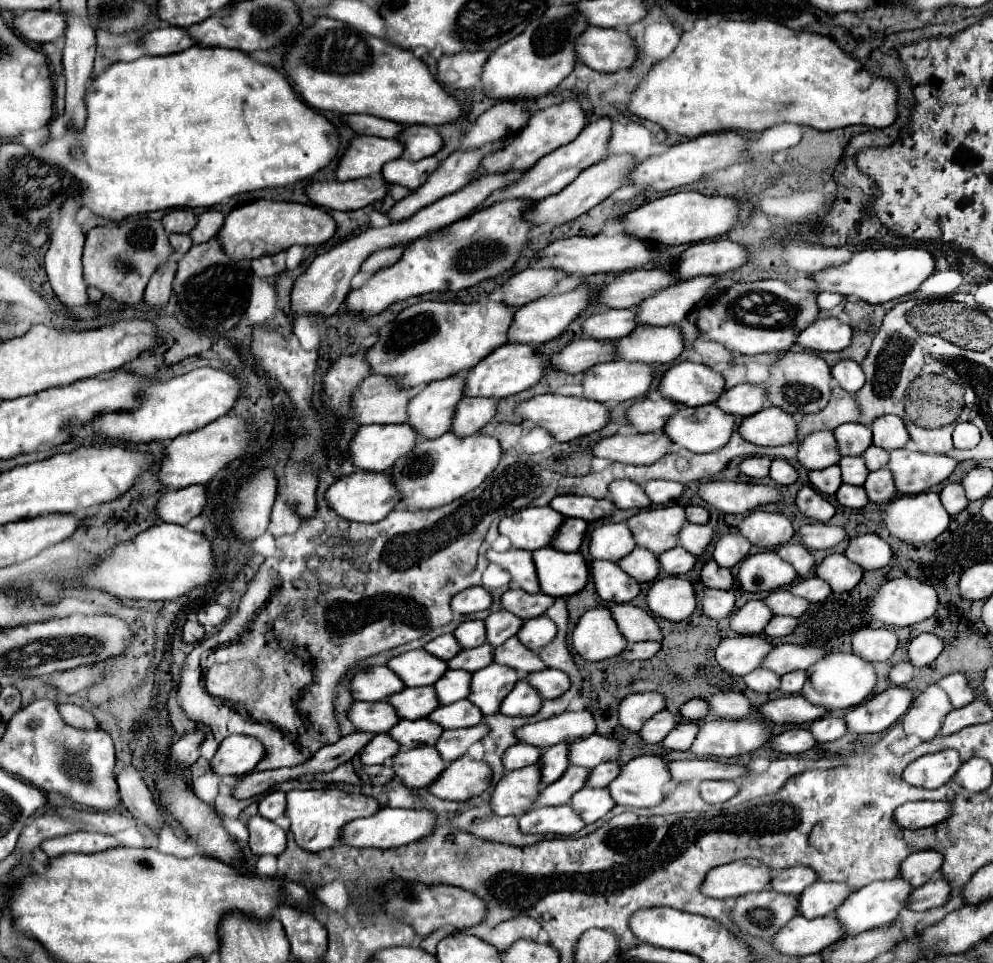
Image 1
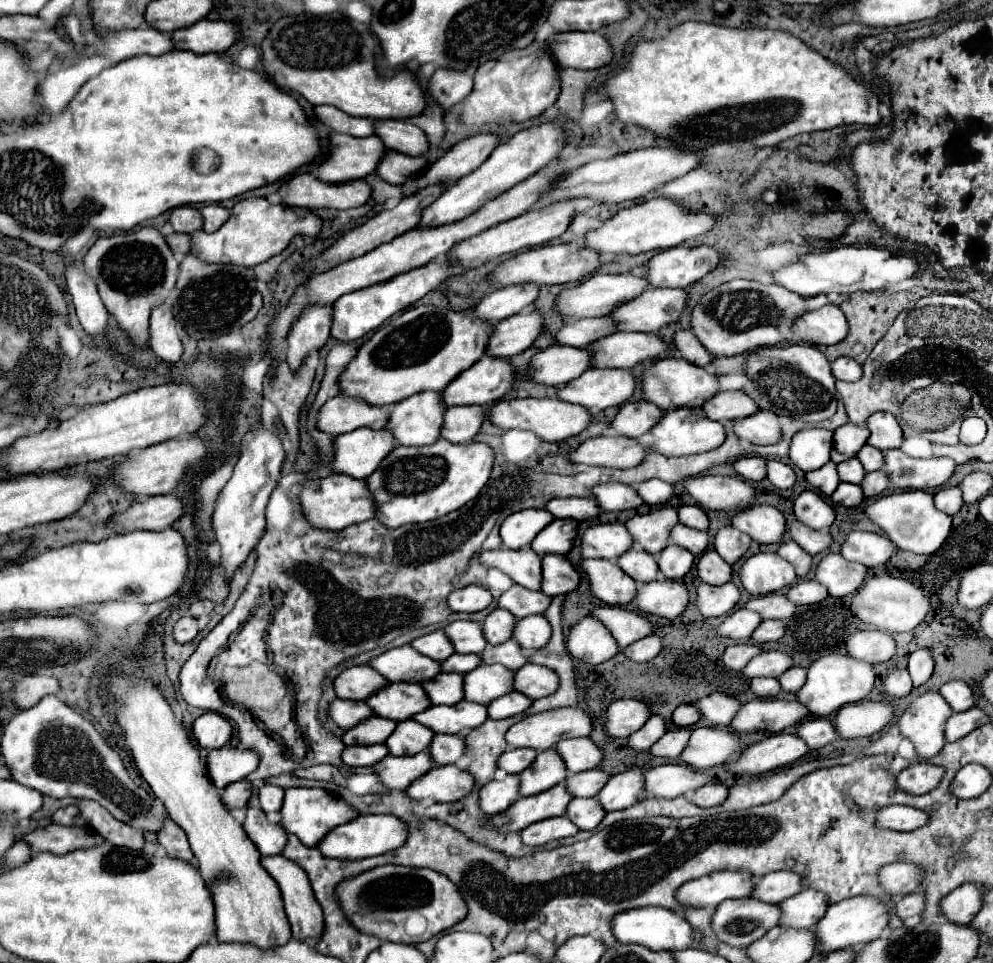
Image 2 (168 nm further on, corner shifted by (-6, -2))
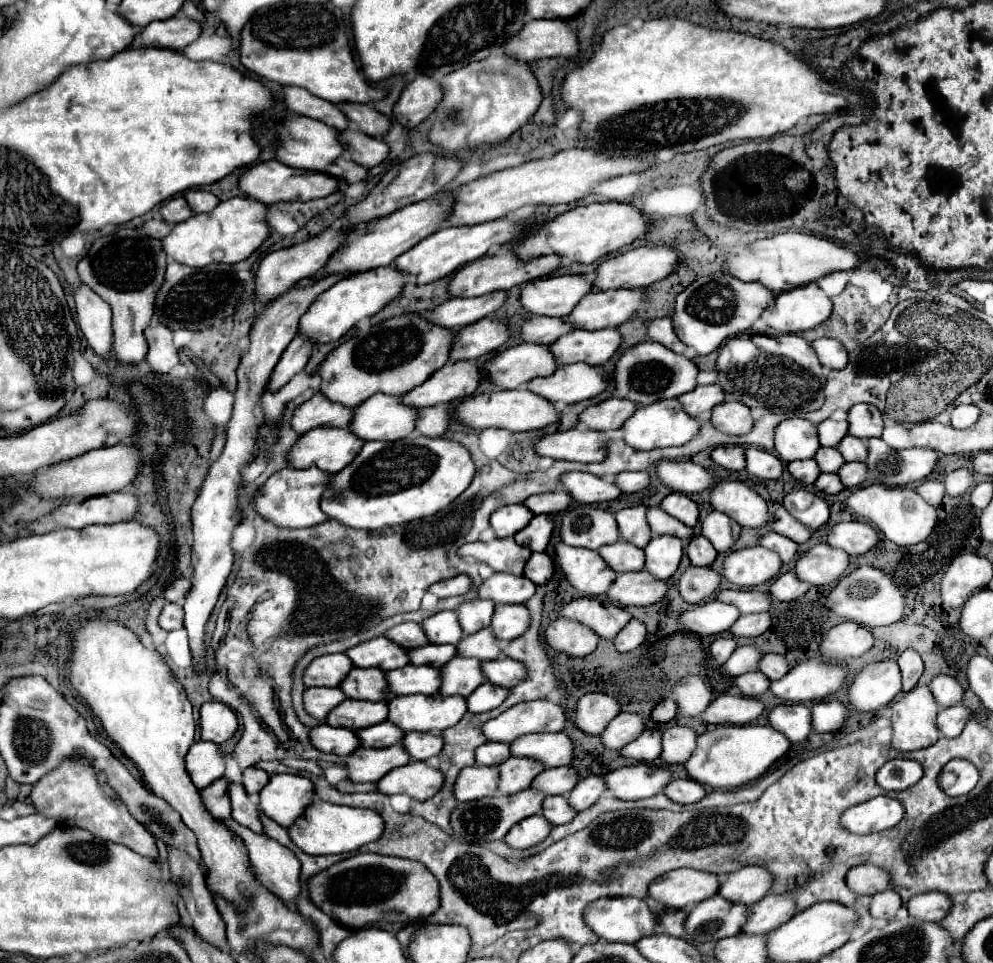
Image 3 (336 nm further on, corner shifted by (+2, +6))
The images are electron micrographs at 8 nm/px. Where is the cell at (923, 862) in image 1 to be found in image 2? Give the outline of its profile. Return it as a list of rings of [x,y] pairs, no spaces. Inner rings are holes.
[[[889,863],[879,869],[877,879],[887,895],[909,895],[919,891],[919,867],[911,863]]]

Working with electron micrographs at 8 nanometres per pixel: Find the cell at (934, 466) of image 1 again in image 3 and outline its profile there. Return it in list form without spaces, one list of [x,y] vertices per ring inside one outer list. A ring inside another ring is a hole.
[[[869,439],[869,481],[883,483],[887,487],[903,487],[925,479],[935,463],[937,453],[931,449],[891,449],[883,439]]]

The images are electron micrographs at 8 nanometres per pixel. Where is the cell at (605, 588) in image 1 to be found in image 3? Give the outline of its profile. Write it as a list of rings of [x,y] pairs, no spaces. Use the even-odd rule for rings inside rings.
[[[559,543],[555,547],[555,561],[567,575],[567,581],[585,595],[597,597],[605,595],[615,581],[617,573],[605,565],[603,557],[597,551],[589,551],[583,547],[569,547]]]

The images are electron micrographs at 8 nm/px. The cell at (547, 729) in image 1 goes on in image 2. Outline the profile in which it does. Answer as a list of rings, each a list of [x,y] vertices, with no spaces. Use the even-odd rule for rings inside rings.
[[[579,707],[549,709],[523,717],[507,733],[509,747],[531,747],[535,751],[545,751],[561,739],[585,737],[591,733],[591,719]]]

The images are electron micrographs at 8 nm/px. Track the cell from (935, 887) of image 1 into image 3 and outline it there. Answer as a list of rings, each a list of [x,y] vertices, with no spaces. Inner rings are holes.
[[[887,889],[887,891],[881,891],[881,893],[877,893],[877,895],[871,897],[869,913],[875,919],[893,919],[895,913],[901,907],[903,907],[903,901],[901,901],[899,893],[895,889]]]

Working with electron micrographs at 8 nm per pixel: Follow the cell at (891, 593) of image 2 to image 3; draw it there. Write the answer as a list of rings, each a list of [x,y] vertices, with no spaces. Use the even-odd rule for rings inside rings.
[[[859,567],[853,573],[845,575],[837,587],[829,591],[829,609],[849,621],[855,621],[863,627],[877,627],[877,625],[891,625],[901,621],[903,611],[905,611],[905,595],[901,589],[895,585],[895,581],[883,573],[881,569],[873,567]]]

